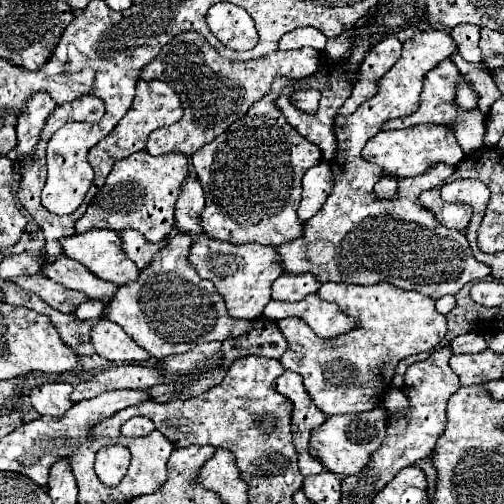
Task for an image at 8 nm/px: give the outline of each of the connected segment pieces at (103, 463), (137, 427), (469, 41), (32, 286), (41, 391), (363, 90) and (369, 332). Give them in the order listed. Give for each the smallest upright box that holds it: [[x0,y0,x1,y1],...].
[[96,446,131,488],[122,416,154,436],[450,26,480,62],[14,274,86,314],[30,382,74,416],[338,36,402,114],[278,282,446,416]]

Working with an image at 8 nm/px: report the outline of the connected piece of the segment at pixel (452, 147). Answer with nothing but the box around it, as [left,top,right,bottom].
[362,124,462,178]

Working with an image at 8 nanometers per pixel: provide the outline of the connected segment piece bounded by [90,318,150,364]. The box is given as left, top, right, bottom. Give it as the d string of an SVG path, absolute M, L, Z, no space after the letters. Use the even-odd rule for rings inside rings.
M100 318L96 322L90 336L92 336L92 346L94 346L96 354L100 354L106 360L120 362L120 364L150 360L150 354L144 348L140 348L124 332L122 326L118 326L116 322L110 322L106 318Z

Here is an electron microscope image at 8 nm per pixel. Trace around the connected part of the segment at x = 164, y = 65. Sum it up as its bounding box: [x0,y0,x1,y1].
[140,32,320,156]

